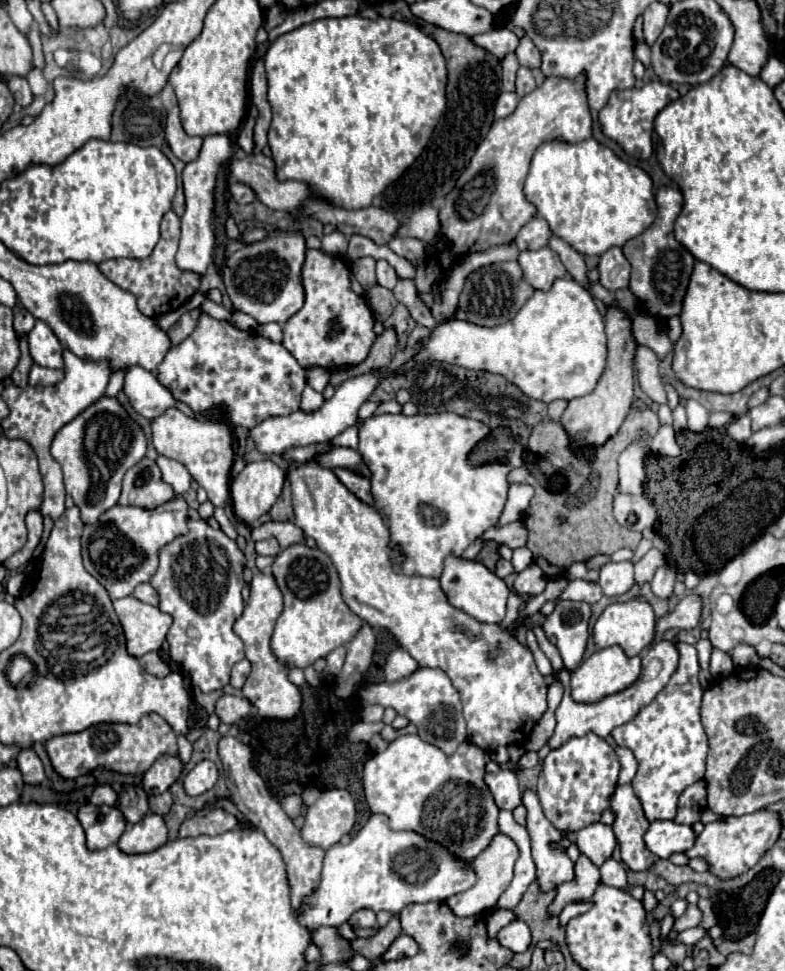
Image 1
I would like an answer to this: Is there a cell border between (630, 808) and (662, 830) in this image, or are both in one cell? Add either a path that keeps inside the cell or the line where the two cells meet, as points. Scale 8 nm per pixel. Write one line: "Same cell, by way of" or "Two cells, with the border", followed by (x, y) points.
Two cells, with the border (650, 823), (649, 830), (645, 833), (644, 836), (645, 845), (647, 846), (647, 849), (649, 849), (651, 853), (654, 853), (659, 859)

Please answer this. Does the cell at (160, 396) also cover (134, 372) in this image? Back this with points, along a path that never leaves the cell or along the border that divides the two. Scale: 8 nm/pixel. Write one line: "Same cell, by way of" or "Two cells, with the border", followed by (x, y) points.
Same cell, by way of (147, 385)

